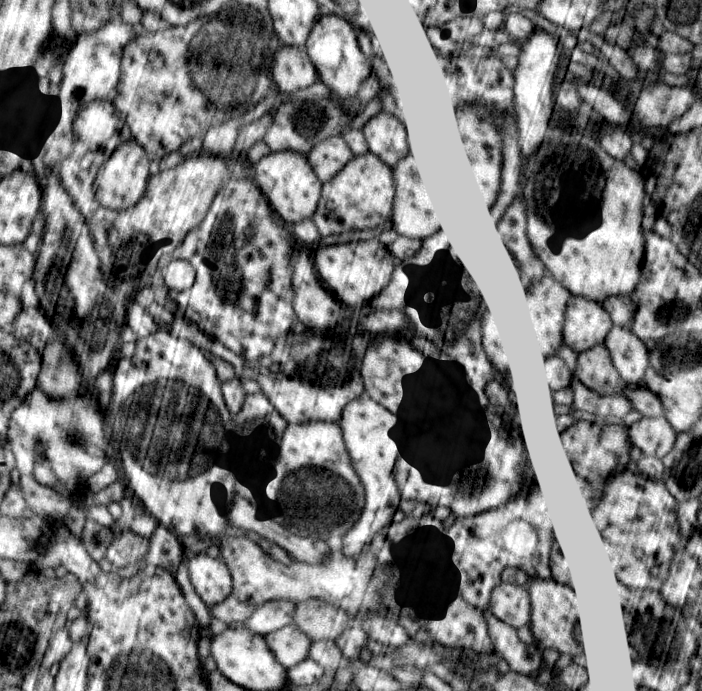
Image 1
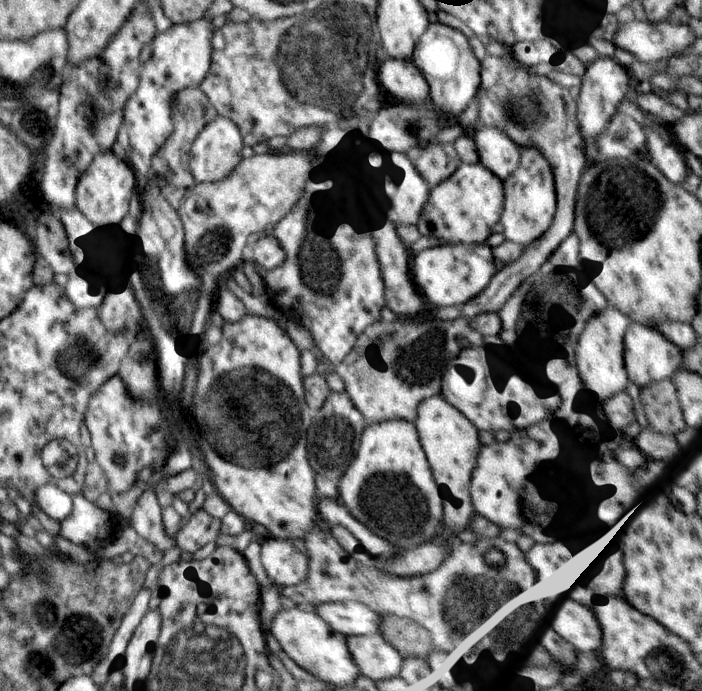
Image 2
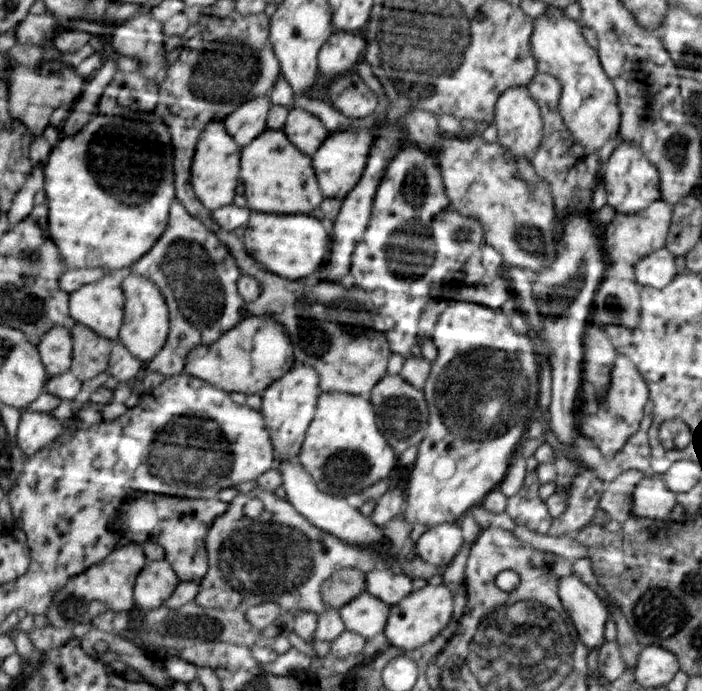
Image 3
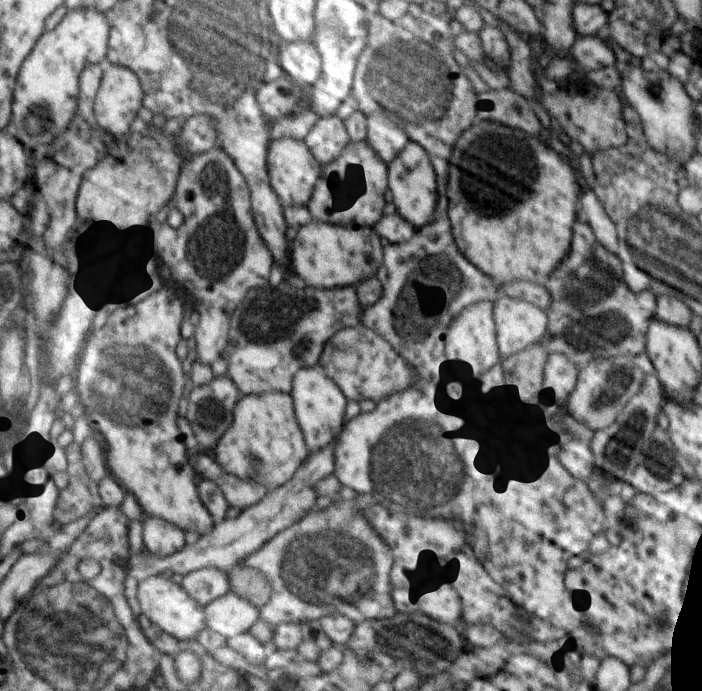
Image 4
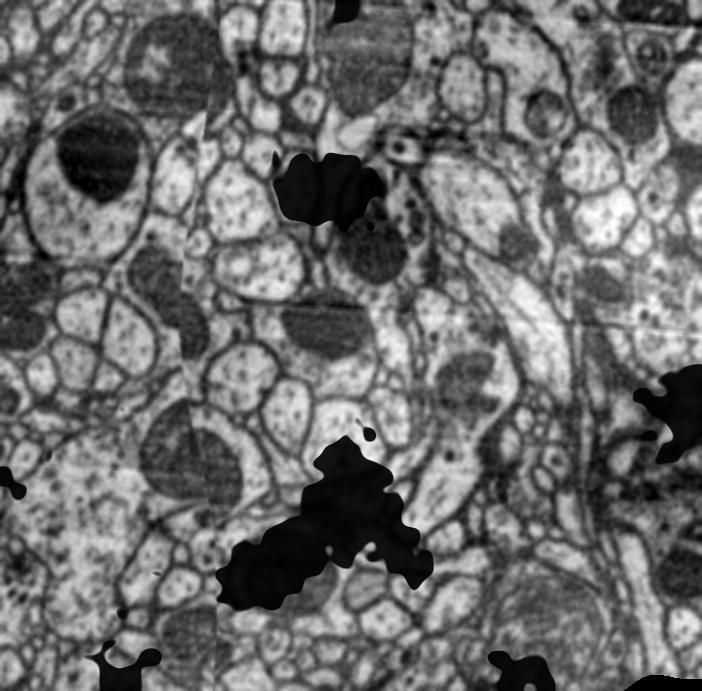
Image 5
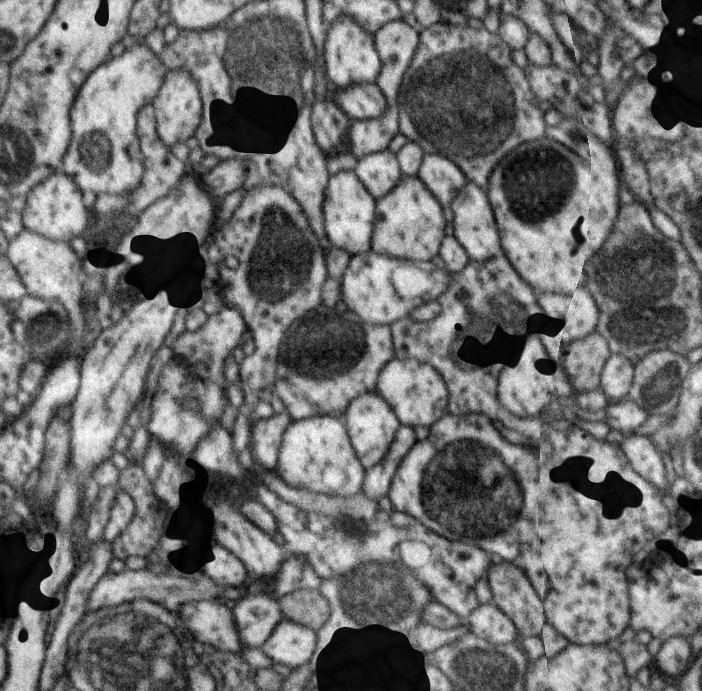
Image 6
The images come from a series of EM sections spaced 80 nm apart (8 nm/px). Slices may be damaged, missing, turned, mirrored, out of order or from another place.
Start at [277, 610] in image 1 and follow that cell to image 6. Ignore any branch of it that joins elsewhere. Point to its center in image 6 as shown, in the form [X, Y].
[256, 618]

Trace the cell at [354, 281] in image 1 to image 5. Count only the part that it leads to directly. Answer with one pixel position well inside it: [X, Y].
[278, 269]

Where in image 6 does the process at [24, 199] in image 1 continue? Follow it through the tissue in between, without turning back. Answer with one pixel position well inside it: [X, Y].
[55, 208]

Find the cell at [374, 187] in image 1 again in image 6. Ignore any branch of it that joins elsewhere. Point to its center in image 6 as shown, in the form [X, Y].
[410, 226]

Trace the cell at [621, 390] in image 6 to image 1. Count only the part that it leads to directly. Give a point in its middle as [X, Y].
[628, 352]

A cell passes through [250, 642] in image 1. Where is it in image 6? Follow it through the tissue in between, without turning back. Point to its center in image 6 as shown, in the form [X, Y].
[211, 622]

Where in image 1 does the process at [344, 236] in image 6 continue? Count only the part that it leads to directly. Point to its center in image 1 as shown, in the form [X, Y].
[287, 179]

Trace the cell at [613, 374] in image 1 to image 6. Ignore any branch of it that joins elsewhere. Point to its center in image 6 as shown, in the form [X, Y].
[583, 362]

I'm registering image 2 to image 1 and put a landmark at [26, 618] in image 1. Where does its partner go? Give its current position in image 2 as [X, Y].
[99, 608]

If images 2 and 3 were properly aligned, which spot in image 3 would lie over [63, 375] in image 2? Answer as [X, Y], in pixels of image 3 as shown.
[668, 355]

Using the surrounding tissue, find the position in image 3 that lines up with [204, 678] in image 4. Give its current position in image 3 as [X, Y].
[388, 681]

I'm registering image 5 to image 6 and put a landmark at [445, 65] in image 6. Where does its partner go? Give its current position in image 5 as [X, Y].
[193, 24]

